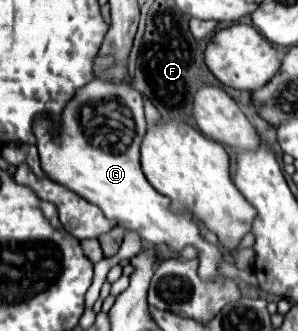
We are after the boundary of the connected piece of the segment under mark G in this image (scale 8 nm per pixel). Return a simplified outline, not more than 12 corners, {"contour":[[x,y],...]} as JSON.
{"contour":[[93,78],[33,122],[41,168],[149,244],[219,248],[143,176],[129,82]]}

